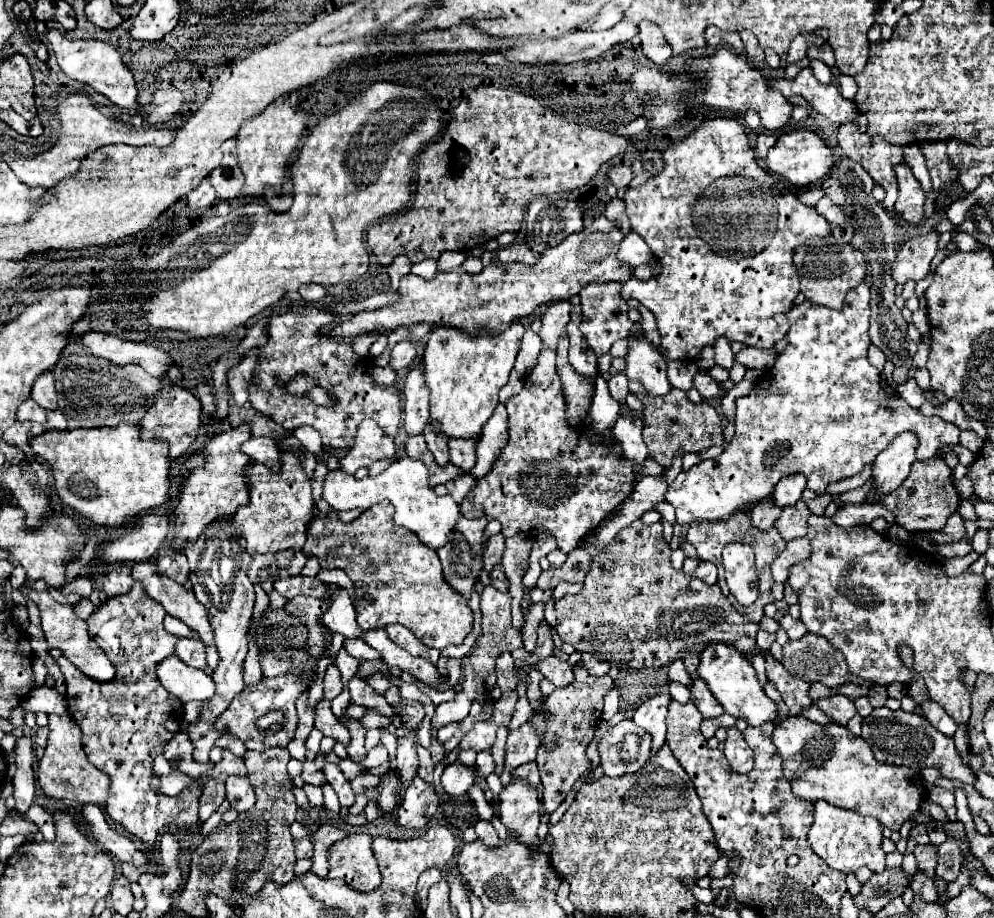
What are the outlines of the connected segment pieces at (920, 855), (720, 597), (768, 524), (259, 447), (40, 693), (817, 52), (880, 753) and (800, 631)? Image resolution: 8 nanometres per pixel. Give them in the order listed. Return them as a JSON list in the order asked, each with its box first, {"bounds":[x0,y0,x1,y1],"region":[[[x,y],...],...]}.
[{"bounds":[914,844,938,878],"region":[[[934,844],[916,846],[914,854],[916,854],[916,860],[918,860],[918,868],[926,876],[934,878],[934,872],[936,872],[936,866],[938,866],[938,846],[934,846]]]},{"bounds":[556,520,758,670],"region":[[[640,520],[632,522],[628,528],[622,528],[614,540],[606,546],[606,552],[602,556],[596,556],[588,574],[586,574],[586,580],[584,580],[584,590],[576,596],[566,596],[562,598],[560,602],[556,602],[556,614],[558,614],[558,626],[556,626],[556,632],[560,634],[562,642],[568,642],[572,644],[576,650],[582,650],[582,652],[596,652],[596,658],[598,656],[604,656],[604,660],[608,660],[612,666],[616,666],[618,670],[638,670],[638,668],[660,668],[664,664],[672,664],[676,658],[682,658],[682,654],[692,648],[696,648],[698,644],[704,644],[704,642],[712,642],[712,640],[718,640],[718,642],[730,642],[738,652],[744,652],[744,654],[754,654],[758,648],[754,646],[754,636],[758,632],[758,624],[750,622],[746,616],[740,616],[736,612],[736,608],[730,604],[730,600],[722,594],[720,586],[714,584],[714,586],[708,586],[704,584],[700,578],[696,576],[690,576],[690,574],[684,574],[684,572],[676,572],[670,564],[670,546],[668,542],[664,542],[664,536],[662,536],[662,522],[656,522],[656,524],[644,524]]]},{"bounds":[750,498,782,530],"region":[[[764,498],[760,500],[760,504],[756,504],[750,512],[750,518],[752,518],[752,524],[756,528],[762,528],[762,530],[768,530],[776,524],[778,516],[780,516],[782,508],[776,506],[776,502],[772,498]]]},{"bounds":[242,438,280,472],"region":[[[252,438],[248,440],[248,444],[242,446],[242,450],[244,454],[248,452],[248,456],[256,462],[280,472],[280,450],[272,438]]]},{"bounds":[22,686,66,714],"region":[[[40,686],[22,700],[22,710],[26,712],[44,712],[44,714],[64,714],[66,712],[66,698],[54,686]]]},{"bounds":[808,42,834,68],"region":[[[828,42],[822,44],[822,46],[812,44],[812,46],[808,48],[808,58],[818,58],[818,60],[822,60],[826,66],[834,68],[834,52],[832,52],[832,46],[830,46]]]},{"bounds":[872,708,976,784],"region":[[[880,708],[880,748],[872,748],[876,760],[884,764],[906,764],[910,768],[938,768],[942,776],[950,780],[960,780],[966,784],[974,784],[976,776],[970,768],[966,768],[960,760],[960,754],[952,742],[952,738],[940,734],[926,718],[918,714],[908,714],[904,710],[892,712],[888,708]]]},{"bounds":[778,616,808,640],"region":[[[784,616],[784,618],[780,618],[778,620],[778,626],[780,628],[784,628],[786,632],[788,632],[788,636],[790,636],[790,640],[800,640],[808,630],[804,628],[804,624],[802,624],[802,620],[796,620],[796,618],[792,618],[792,616]]]}]

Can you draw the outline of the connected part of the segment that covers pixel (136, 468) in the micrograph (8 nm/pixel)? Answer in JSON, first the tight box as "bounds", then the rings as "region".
{"bounds":[32,424,170,524],"region":[[[120,424],[116,428],[44,432],[32,440],[32,450],[48,462],[56,492],[64,504],[94,524],[134,524],[144,510],[170,498],[170,446],[158,440],[142,440],[140,426]]]}

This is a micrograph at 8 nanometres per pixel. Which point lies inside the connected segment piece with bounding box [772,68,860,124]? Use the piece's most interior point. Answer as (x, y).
(825, 98)

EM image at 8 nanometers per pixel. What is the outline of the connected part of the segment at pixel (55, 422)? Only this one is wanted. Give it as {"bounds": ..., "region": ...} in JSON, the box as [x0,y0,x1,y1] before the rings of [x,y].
{"bounds":[44,410,66,430],"region":[[[60,410],[48,412],[48,420],[44,424],[44,430],[64,430],[66,428],[66,418],[62,416]]]}

